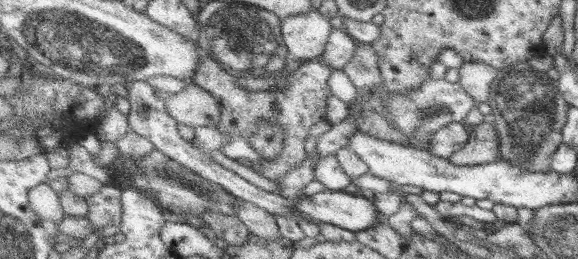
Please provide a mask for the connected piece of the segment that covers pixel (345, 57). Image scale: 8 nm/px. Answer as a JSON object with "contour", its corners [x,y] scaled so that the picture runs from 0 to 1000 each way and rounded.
{"contour":[[[580,108],[566,185],[554,236],[574,255],[578,266],[597,274],[599,255],[616,212],[621,162],[595,108]]]}

